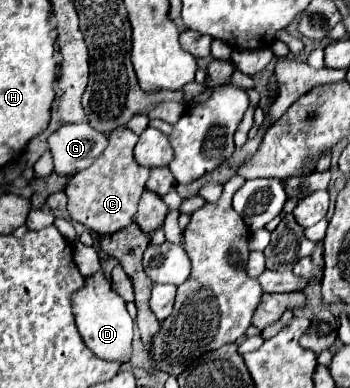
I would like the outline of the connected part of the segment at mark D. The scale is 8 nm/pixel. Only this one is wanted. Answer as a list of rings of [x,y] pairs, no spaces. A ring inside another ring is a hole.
[[[104,274],[86,278],[84,288],[74,296],[74,318],[78,332],[84,344],[102,360],[114,360],[120,364],[130,362],[132,358],[132,338],[134,338],[134,320],[126,310],[126,302],[110,288],[110,282]]]

